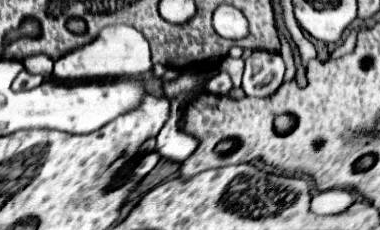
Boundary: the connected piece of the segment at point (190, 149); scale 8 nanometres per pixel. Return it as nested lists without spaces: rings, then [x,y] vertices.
[[[186,93],[186,95],[180,95],[178,99],[172,101],[172,113],[170,113],[170,119],[168,123],[160,129],[158,133],[158,139],[156,139],[156,151],[174,161],[174,163],[180,163],[184,161],[190,153],[194,153],[194,149],[198,147],[198,141],[188,135],[188,133],[182,133],[180,129],[180,119],[182,119],[182,103],[186,97],[192,97],[192,93]]]

